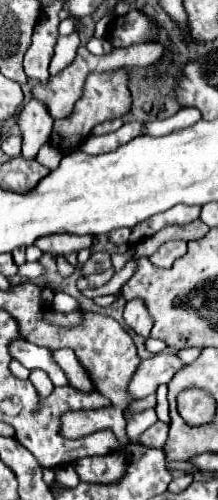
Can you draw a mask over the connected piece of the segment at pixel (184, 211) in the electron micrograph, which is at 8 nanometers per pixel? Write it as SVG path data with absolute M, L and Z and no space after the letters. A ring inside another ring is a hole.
M173 206L163 214L153 216L153 232L159 232L165 226L173 226L173 224L187 224L199 218L199 206Z

